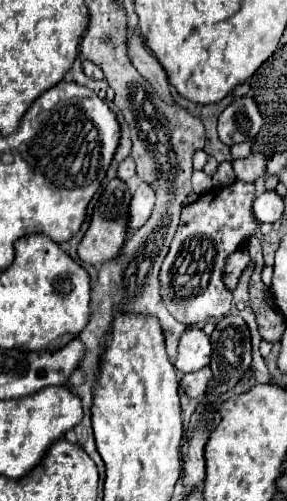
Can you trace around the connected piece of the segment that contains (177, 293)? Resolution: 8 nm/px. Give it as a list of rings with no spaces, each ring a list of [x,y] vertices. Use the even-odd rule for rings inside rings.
[[[237,179],[235,183],[203,193],[195,203],[183,207],[171,249],[161,265],[161,297],[167,311],[185,325],[203,325],[209,319],[221,319],[231,309],[231,291],[223,287],[223,267],[227,255],[245,247],[259,229],[251,203],[255,183]]]

